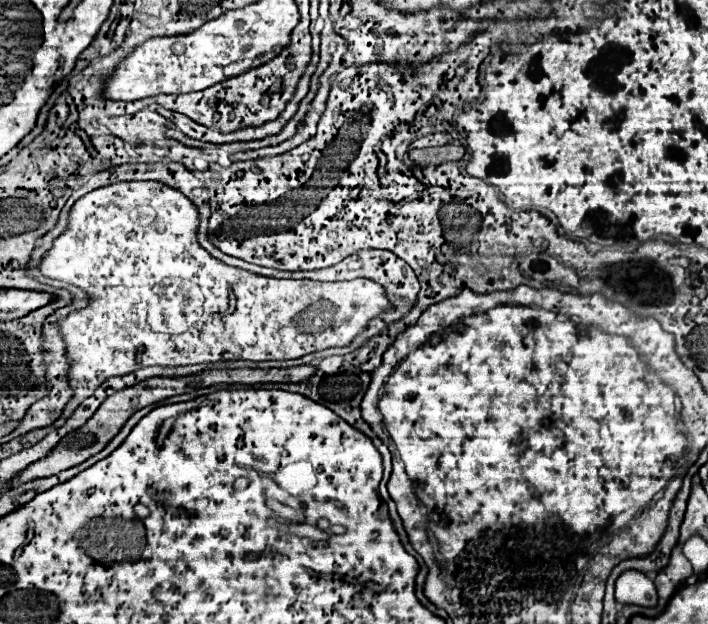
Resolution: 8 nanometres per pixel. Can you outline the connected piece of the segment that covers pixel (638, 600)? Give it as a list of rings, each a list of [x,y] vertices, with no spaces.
[[[628,570],[616,582],[616,600],[620,604],[654,608],[658,604],[658,594],[654,582],[648,576],[638,570]]]

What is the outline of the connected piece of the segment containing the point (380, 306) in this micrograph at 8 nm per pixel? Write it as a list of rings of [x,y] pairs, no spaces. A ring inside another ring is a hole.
[[[118,182],[112,186],[104,186],[98,190],[92,190],[90,194],[86,194],[84,198],[80,198],[72,212],[70,212],[70,220],[68,220],[68,230],[54,240],[52,250],[44,256],[42,264],[40,264],[40,272],[48,278],[54,280],[64,280],[70,282],[78,288],[82,288],[86,294],[92,296],[90,306],[80,310],[80,312],[72,312],[62,324],[60,324],[60,332],[64,336],[64,342],[68,344],[68,352],[66,356],[72,358],[72,368],[70,368],[70,386],[74,390],[72,400],[68,402],[64,412],[74,412],[82,400],[86,400],[88,396],[94,394],[94,390],[108,378],[112,376],[120,376],[120,374],[128,374],[136,368],[142,366],[186,366],[186,364],[200,364],[200,362],[222,362],[222,360],[234,360],[234,358],[242,358],[242,360],[252,360],[252,362],[260,362],[260,360],[288,360],[288,358],[300,358],[304,354],[316,352],[316,350],[324,350],[324,348],[332,348],[332,346],[346,346],[352,342],[354,336],[358,336],[372,318],[376,318],[378,314],[382,314],[384,310],[392,310],[388,298],[384,296],[384,288],[372,280],[366,278],[356,278],[356,280],[348,280],[348,282],[314,282],[314,280],[276,280],[276,278],[266,278],[266,276],[256,276],[252,272],[246,270],[238,270],[232,266],[226,266],[218,260],[214,260],[206,250],[198,248],[196,242],[196,224],[198,224],[198,210],[196,206],[178,190],[164,186],[162,182]]]

